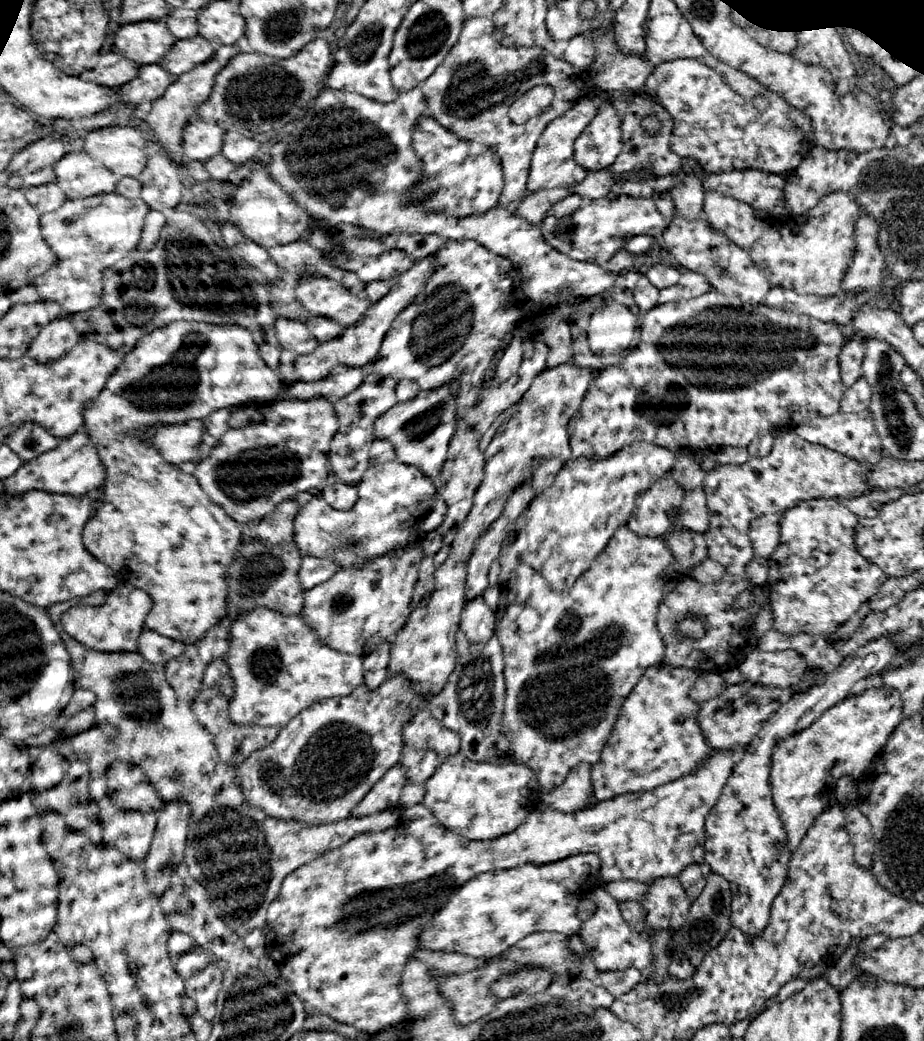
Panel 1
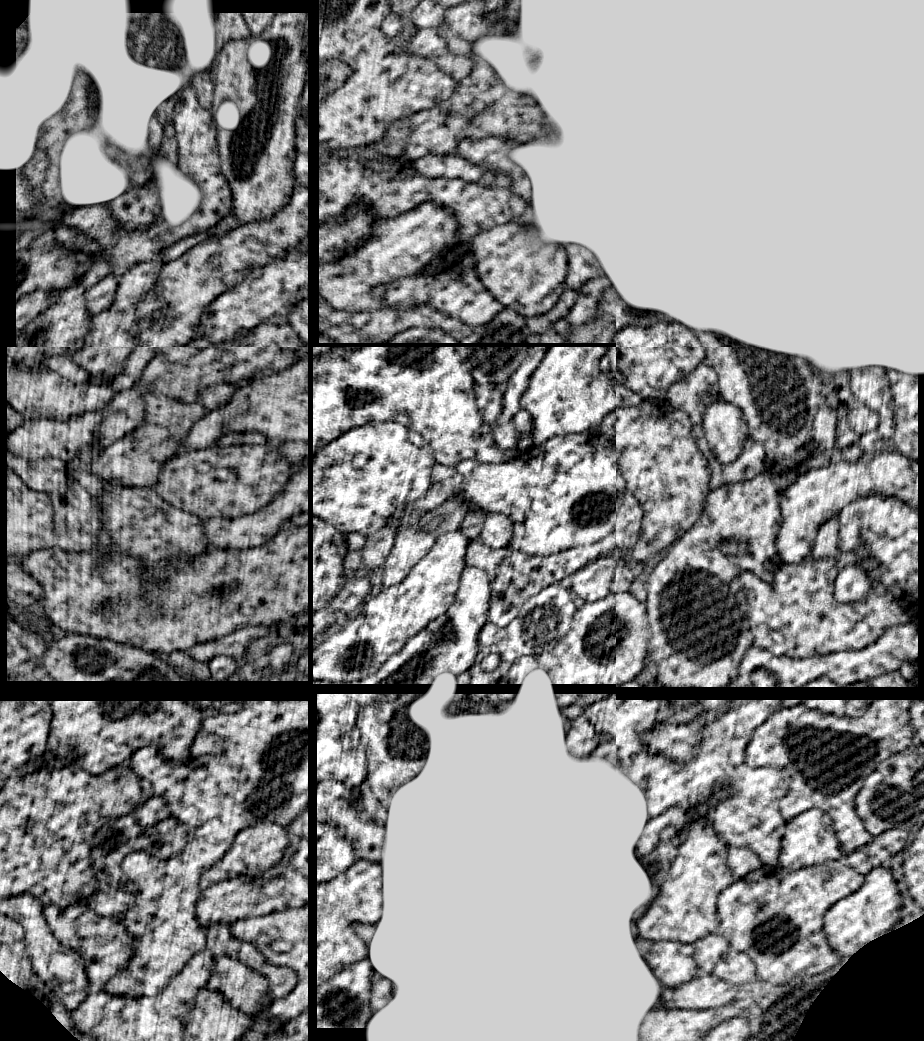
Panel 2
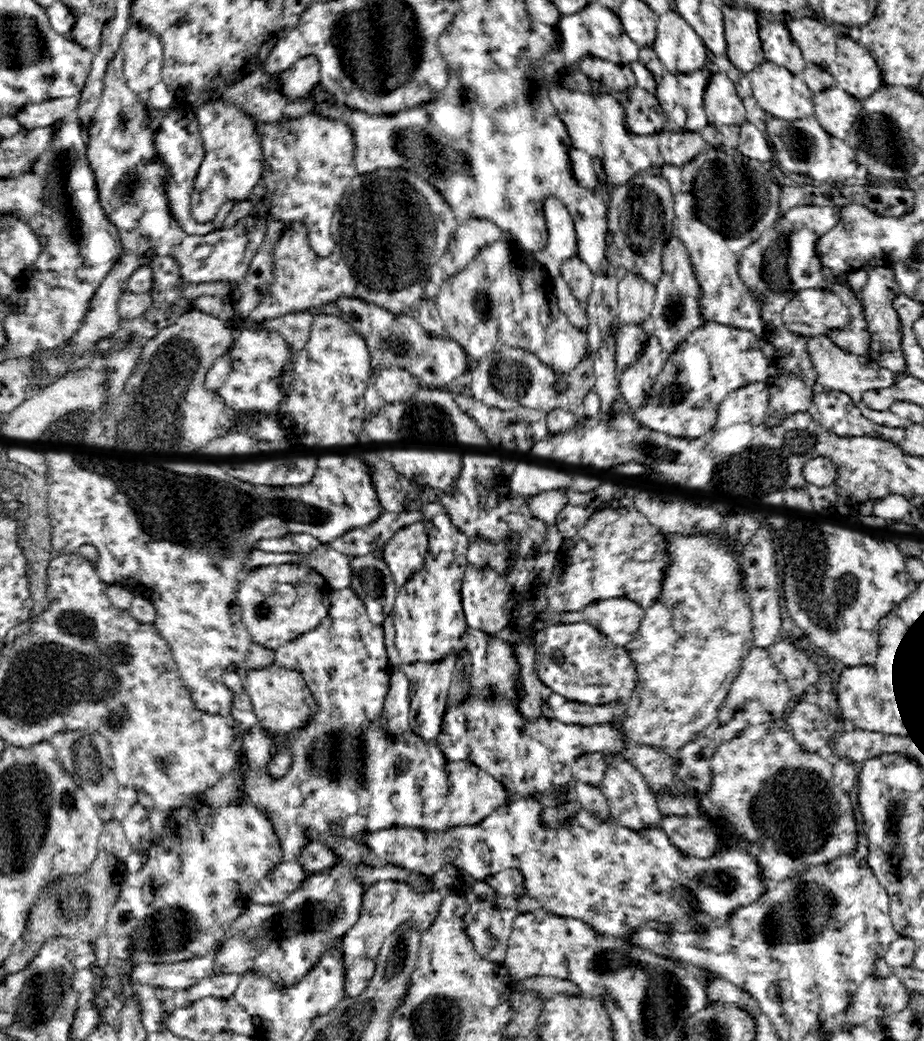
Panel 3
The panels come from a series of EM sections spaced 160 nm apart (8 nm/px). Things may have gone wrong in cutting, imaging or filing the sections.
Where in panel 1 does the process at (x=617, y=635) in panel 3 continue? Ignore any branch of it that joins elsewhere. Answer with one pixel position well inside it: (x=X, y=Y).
(x=566, y=527)

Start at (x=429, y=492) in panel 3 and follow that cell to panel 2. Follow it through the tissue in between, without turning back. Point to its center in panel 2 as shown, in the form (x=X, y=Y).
(x=496, y=532)

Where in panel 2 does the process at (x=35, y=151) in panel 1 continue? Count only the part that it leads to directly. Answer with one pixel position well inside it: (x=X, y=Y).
(x=704, y=992)

